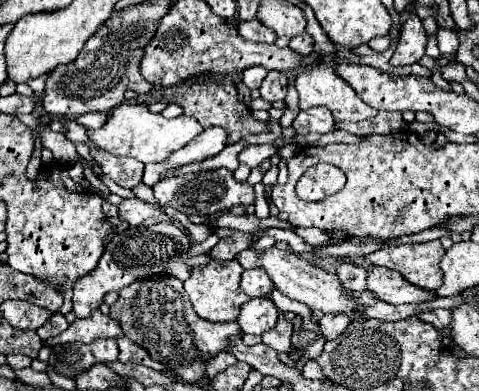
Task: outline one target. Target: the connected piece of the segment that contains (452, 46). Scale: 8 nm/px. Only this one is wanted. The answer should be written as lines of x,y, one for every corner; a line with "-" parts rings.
439,29
437,31
437,45
443,55
451,57
459,49
459,35
453,29

